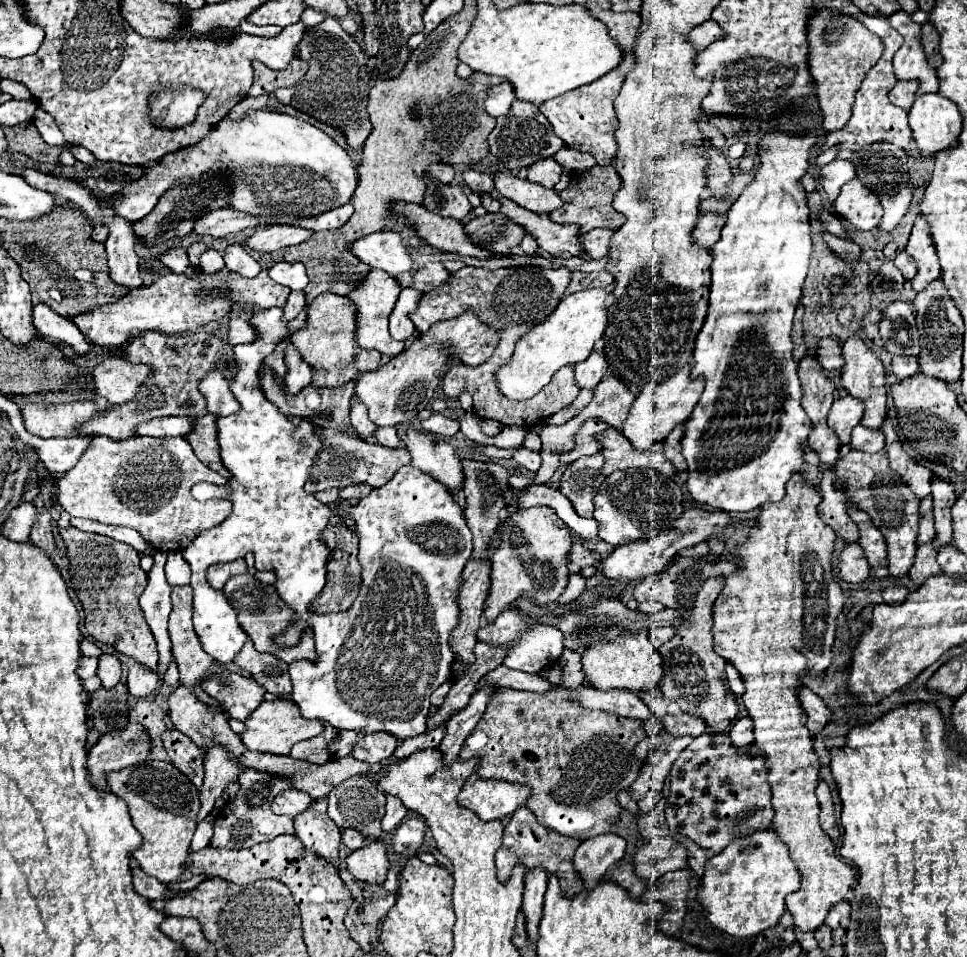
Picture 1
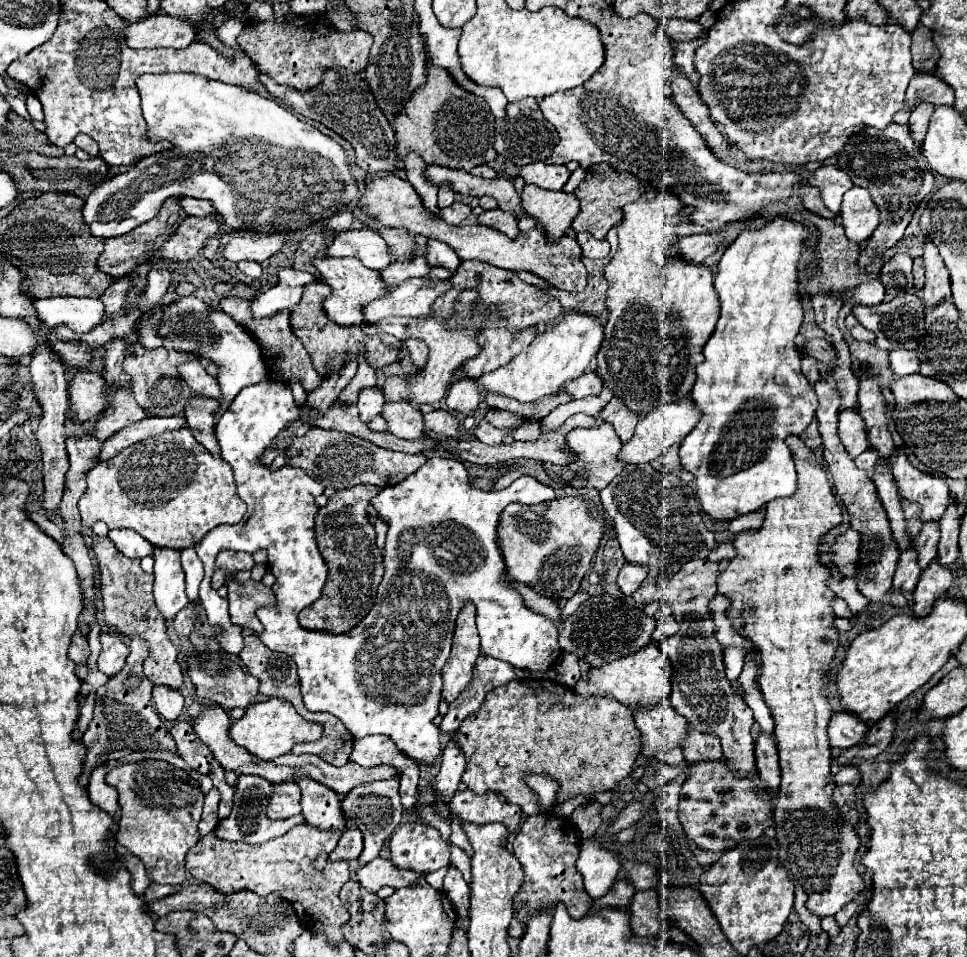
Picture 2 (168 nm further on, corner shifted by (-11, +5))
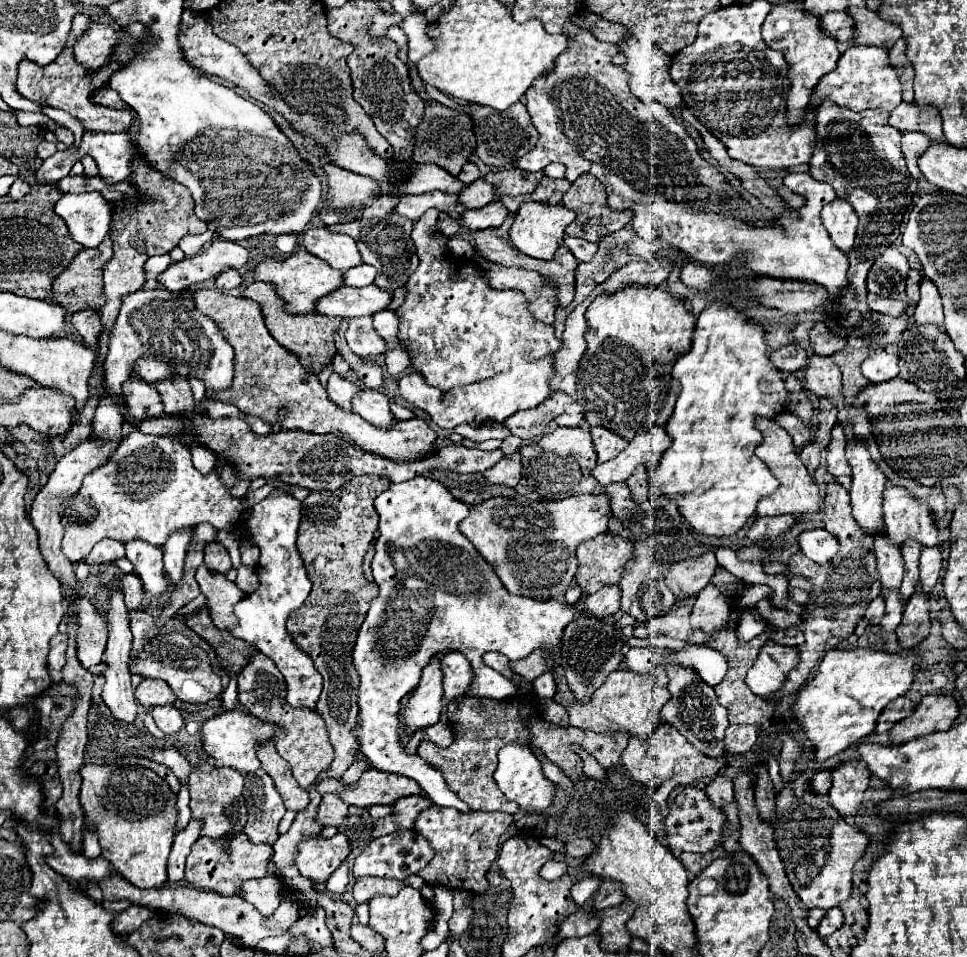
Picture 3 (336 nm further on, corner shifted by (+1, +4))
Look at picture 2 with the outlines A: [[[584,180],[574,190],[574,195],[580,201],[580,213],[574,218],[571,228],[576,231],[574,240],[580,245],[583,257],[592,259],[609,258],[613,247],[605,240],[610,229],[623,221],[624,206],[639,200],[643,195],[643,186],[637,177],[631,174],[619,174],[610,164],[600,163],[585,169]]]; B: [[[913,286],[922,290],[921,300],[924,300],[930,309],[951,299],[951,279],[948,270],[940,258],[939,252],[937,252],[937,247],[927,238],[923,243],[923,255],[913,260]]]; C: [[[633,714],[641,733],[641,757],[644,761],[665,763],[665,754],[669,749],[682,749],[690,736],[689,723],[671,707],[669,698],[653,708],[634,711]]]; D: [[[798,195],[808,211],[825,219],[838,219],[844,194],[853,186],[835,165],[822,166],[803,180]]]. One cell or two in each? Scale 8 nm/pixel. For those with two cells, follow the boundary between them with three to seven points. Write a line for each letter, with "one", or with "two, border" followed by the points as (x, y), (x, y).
A: two, border (577, 232), (585, 231), (596, 239), (604, 240)
B: two, border (920, 258), (923, 260), (924, 265), (922, 289)
C: one
D: two, border (803, 182), (812, 184), (817, 188), (821, 200), (833, 217)

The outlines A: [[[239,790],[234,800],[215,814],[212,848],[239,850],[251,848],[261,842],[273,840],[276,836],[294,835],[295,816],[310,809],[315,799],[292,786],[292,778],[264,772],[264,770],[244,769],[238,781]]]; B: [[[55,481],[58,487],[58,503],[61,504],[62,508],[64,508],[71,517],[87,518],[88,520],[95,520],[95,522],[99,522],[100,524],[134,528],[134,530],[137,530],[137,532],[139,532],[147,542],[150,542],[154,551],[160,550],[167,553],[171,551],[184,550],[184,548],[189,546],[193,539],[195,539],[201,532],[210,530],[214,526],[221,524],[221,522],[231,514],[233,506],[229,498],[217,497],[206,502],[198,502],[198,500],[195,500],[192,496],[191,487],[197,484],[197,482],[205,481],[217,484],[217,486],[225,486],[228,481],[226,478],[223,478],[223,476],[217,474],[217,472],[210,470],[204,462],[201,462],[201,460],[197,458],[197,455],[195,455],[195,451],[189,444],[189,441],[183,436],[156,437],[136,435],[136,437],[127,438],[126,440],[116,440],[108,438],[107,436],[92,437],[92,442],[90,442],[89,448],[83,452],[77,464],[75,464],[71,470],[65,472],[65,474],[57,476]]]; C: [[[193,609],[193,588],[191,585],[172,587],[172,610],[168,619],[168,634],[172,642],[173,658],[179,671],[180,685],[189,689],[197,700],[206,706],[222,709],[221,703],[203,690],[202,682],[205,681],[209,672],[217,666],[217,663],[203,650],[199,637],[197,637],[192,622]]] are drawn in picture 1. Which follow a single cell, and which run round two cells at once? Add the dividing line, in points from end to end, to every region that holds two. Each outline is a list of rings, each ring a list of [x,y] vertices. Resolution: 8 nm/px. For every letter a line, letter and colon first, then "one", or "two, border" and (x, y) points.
A: two, border (292, 788), (281, 791), (272, 800), (271, 809), (275, 813), (283, 814), (293, 819)
B: one
C: one

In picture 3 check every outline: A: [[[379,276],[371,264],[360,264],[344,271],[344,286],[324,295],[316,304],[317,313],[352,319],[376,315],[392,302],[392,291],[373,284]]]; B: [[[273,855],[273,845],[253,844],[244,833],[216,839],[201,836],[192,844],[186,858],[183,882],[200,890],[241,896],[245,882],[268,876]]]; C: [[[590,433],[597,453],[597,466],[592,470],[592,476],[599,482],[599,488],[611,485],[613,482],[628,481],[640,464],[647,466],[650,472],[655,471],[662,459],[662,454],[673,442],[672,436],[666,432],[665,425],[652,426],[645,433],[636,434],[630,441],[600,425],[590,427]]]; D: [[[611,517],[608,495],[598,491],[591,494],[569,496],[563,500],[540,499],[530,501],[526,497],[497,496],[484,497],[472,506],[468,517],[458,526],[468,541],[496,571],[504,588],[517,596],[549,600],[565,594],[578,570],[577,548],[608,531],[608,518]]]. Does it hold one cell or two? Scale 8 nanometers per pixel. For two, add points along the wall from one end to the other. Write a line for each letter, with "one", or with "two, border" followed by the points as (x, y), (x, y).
A: two, border (372, 283), (361, 286), (344, 285)
B: one
C: two, border (629, 441), (613, 457), (597, 463)
D: one

